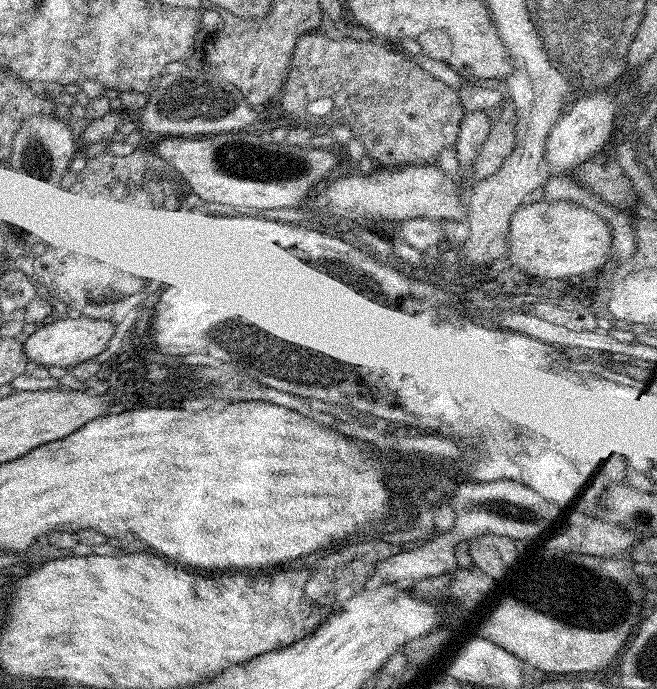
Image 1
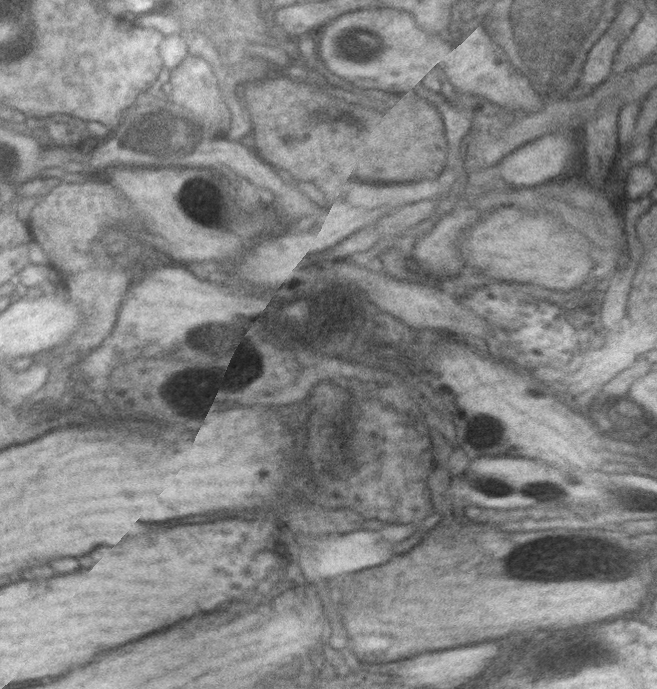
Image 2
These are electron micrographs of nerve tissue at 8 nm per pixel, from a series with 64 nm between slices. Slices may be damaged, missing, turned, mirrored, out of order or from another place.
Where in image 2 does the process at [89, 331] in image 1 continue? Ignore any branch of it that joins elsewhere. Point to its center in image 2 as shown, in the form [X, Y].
[27, 326]

